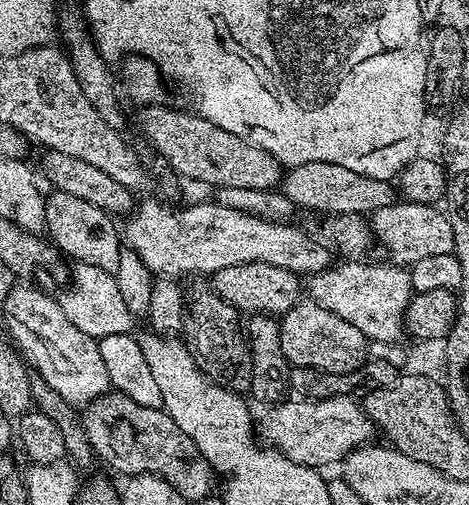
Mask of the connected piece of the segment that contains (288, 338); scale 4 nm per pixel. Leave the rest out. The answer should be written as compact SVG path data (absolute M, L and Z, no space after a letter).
M309 299L298 300L288 312L280 317L280 347L284 347L284 355L291 366L300 369L316 369L320 373L350 373L354 369L359 369L367 360L366 345L368 339L352 323L347 323L345 319L340 319L340 315L332 315L320 303Z

